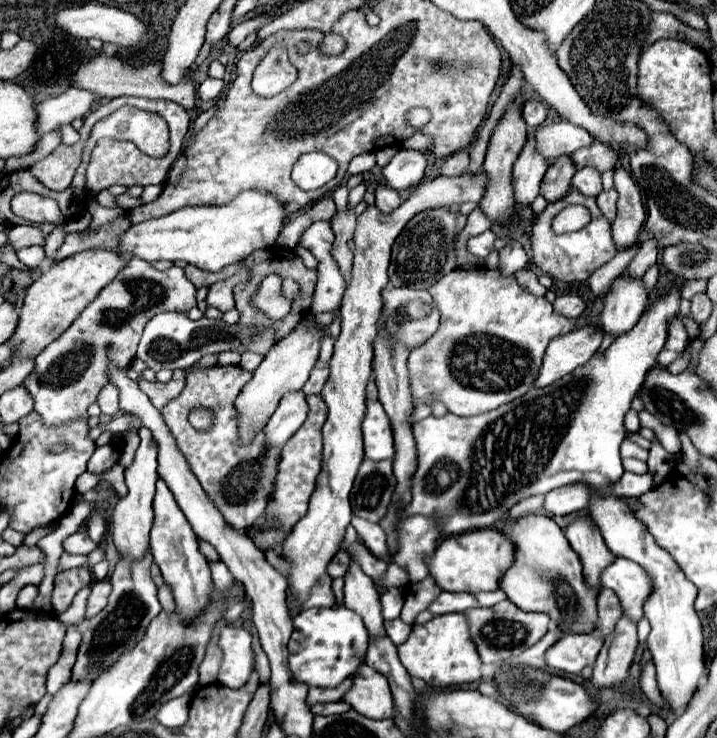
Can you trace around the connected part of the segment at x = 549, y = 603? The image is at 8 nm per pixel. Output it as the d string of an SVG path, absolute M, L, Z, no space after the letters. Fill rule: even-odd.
M530 514L526 518L520 518L518 522L510 522L504 530L504 536L510 538L510 542L514 542L514 562L512 566L502 574L498 586L500 590L522 610L526 612L544 612L548 614L552 620L558 622L558 626L562 630L570 630L572 634L580 634L580 632L594 632L594 624L596 624L596 598L598 598L598 590L592 590L584 584L582 580L582 564L578 560L578 556L574 554L574 550L570 548L562 528L548 516L544 514Z

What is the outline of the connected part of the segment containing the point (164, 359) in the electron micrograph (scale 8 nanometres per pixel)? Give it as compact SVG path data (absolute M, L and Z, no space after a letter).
M162 312L156 314L144 328L142 340L138 344L138 358L142 362L148 364L148 368L152 368L154 372L158 370L176 370L176 368L192 368L202 356L206 354L214 354L214 352L224 352L224 350L232 350L232 352L244 352L244 350L252 350L258 354L268 354L268 350L272 348L272 344L276 344L274 332L254 332L252 328L240 328L236 324L228 326L222 320L208 320L208 318L200 318L198 322L190 320L184 312Z

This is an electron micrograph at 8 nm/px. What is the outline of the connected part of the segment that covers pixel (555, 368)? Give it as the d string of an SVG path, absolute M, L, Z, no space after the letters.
M582 326L564 336L554 338L544 356L544 364L536 378L536 386L550 386L578 366L584 366L600 348L604 332L600 326Z

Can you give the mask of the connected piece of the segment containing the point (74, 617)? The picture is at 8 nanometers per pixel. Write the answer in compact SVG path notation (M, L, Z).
M90 586L82 588L76 596L74 596L74 602L72 606L58 614L56 620L62 622L64 626L80 626L82 622L86 622L86 604L88 604L88 596L90 596Z

